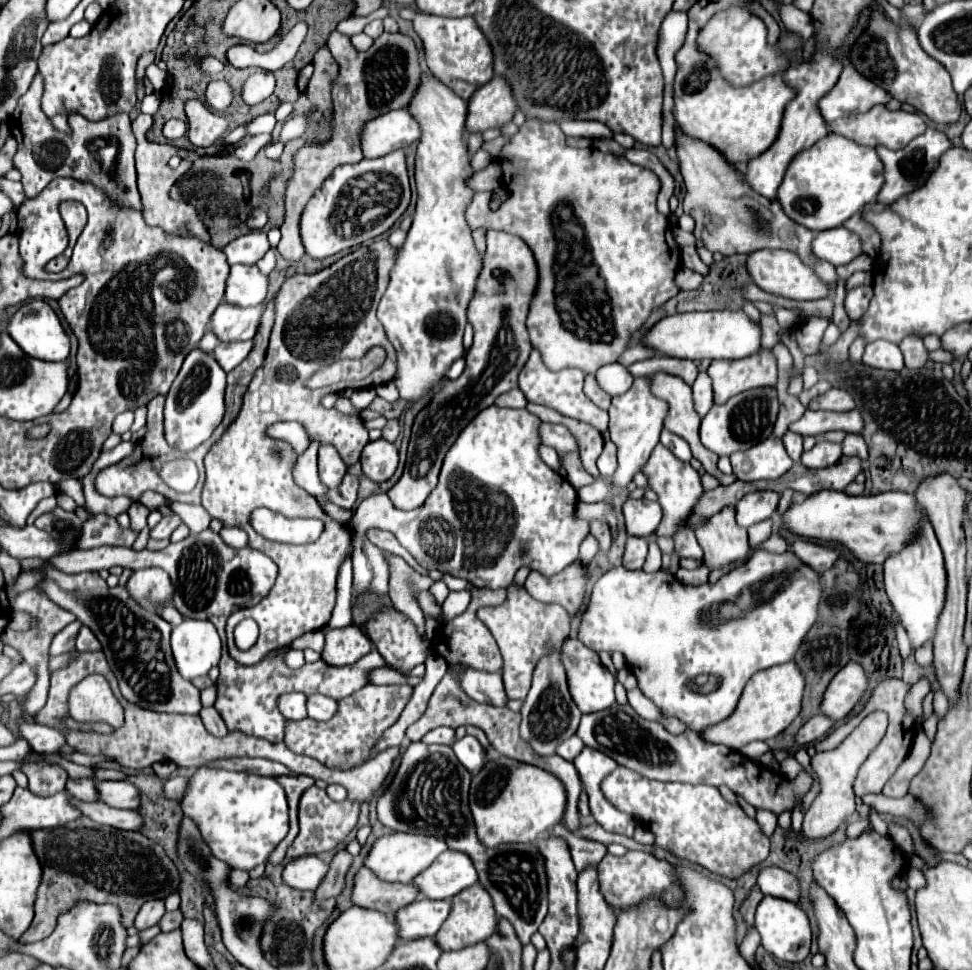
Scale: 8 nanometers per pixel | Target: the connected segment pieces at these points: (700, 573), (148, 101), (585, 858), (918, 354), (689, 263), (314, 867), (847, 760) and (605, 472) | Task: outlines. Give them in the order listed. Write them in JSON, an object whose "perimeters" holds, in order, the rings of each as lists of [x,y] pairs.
{"perimeters":[[[[700,565],[696,567],[694,571],[688,571],[688,569],[678,569],[676,577],[682,581],[682,583],[688,583],[688,585],[702,585],[708,581],[708,575],[710,575],[710,569],[706,565]]],[[[150,93],[142,99],[142,105],[140,105],[140,111],[142,113],[148,113],[148,115],[154,115],[160,107],[160,97],[156,93]]],[[[556,825],[552,829],[552,833],[564,837],[570,845],[570,851],[572,851],[572,859],[574,859],[574,865],[576,869],[584,871],[586,867],[590,865],[598,865],[600,859],[606,855],[606,847],[598,841],[592,841],[592,839],[582,839],[582,837],[576,837],[574,833],[570,835],[562,825]]],[[[910,335],[908,339],[904,339],[900,343],[900,349],[904,353],[904,361],[906,361],[906,367],[908,369],[918,369],[926,363],[928,359],[928,351],[924,349],[924,343],[922,339],[918,339],[916,335]]],[[[694,245],[682,247],[680,253],[682,253],[683,266],[702,275],[708,274],[709,267],[702,262]]],[[[304,855],[290,861],[282,871],[282,883],[300,889],[300,891],[314,891],[328,871],[328,863],[320,861],[316,855]]],[[[872,713],[866,719],[862,719],[862,723],[836,747],[830,751],[822,751],[816,753],[810,759],[810,767],[812,773],[818,777],[820,781],[820,793],[816,795],[816,799],[812,801],[808,813],[804,815],[804,825],[802,825],[802,833],[806,837],[828,837],[830,833],[834,833],[844,821],[848,821],[854,815],[854,791],[852,791],[852,783],[854,777],[860,769],[860,765],[864,763],[864,759],[872,753],[872,749],[880,743],[884,731],[886,731],[888,719],[884,713]]],[[[606,441],[604,451],[602,451],[600,459],[598,459],[600,475],[602,475],[602,477],[610,477],[610,475],[614,475],[616,465],[618,465],[618,463],[616,463],[616,447],[614,447],[612,441]]]]}

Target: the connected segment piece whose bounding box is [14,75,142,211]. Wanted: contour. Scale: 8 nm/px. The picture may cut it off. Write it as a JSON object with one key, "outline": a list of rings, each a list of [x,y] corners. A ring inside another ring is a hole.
{"outline":[[[36,75],[30,89],[18,99],[20,141],[18,141],[18,153],[14,155],[14,169],[18,169],[22,175],[26,197],[36,197],[56,177],[72,177],[100,187],[118,205],[134,207],[140,211],[142,205],[140,205],[140,195],[136,187],[136,169],[134,169],[136,139],[130,129],[128,113],[110,115],[110,119],[102,119],[98,123],[90,123],[86,117],[74,113],[72,119],[68,119],[70,135],[62,135],[62,131],[54,131],[54,125],[42,113],[43,86],[42,75]],[[104,147],[114,149],[114,157],[110,165],[108,161],[106,163],[102,161]]]}

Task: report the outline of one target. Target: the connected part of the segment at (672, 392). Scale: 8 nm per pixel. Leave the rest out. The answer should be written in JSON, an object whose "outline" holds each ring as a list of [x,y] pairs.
{"outline":[[[654,373],[654,375],[652,375],[652,391],[654,391],[654,395],[658,395],[658,397],[664,399],[664,401],[668,401],[668,405],[670,405],[670,413],[668,413],[668,417],[666,417],[666,421],[664,421],[664,427],[666,427],[668,431],[680,435],[680,437],[690,445],[692,455],[698,457],[698,461],[702,463],[702,467],[704,467],[706,473],[714,475],[714,477],[720,481],[720,485],[730,485],[736,477],[734,477],[734,475],[720,475],[720,471],[718,471],[718,467],[716,467],[716,463],[718,463],[718,455],[714,455],[710,449],[702,447],[702,443],[700,443],[700,437],[698,437],[700,415],[694,411],[692,389],[690,389],[680,377],[666,375],[666,373]]]}

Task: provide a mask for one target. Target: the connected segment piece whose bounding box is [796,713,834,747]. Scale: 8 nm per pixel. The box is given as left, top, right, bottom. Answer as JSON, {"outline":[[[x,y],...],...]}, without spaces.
{"outline":[[[814,715],[814,719],[808,719],[800,729],[798,729],[798,733],[796,733],[796,743],[800,745],[800,747],[806,747],[808,743],[812,743],[812,741],[820,741],[822,737],[826,737],[828,735],[828,731],[832,729],[832,725],[834,725],[834,721],[832,719],[828,719],[826,715]]]}

